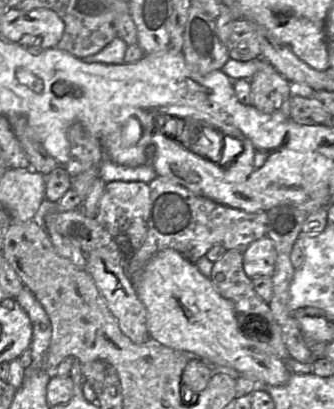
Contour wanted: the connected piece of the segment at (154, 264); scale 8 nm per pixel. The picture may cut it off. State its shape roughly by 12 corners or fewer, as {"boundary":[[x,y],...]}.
{"boundary":[[176,250],[134,277],[150,338],[261,386],[292,372]]}

